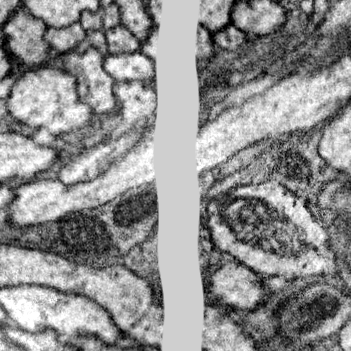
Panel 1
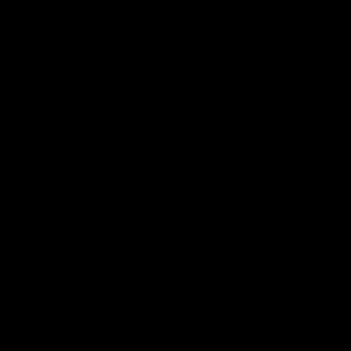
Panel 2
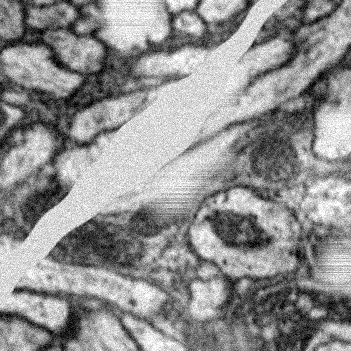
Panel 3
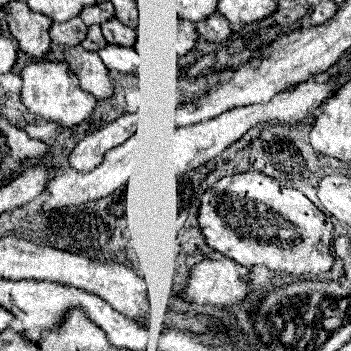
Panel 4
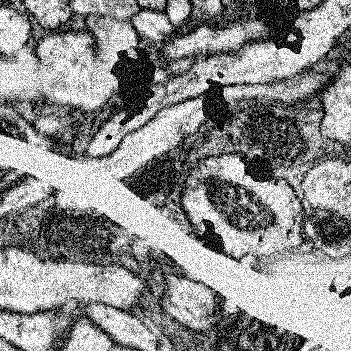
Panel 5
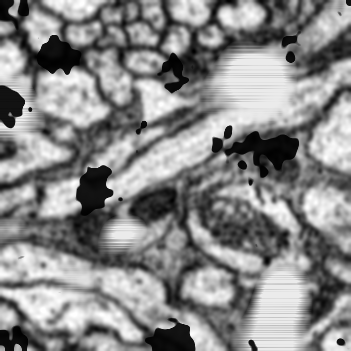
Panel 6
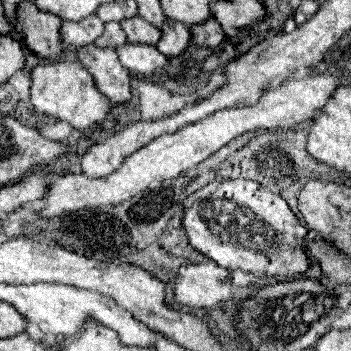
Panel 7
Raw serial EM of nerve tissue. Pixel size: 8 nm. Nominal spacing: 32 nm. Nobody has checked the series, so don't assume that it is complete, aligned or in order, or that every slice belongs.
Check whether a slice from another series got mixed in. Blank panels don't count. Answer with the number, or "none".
none

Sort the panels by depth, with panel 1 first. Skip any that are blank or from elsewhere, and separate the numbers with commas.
1, 6, 7, 4, 5, 3

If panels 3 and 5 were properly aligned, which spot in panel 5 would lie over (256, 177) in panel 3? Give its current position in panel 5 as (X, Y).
(251, 145)

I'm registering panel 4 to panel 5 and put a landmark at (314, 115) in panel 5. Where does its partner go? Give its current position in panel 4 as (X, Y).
(303, 127)

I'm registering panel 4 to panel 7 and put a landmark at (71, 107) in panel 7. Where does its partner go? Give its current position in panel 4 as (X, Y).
(62, 107)

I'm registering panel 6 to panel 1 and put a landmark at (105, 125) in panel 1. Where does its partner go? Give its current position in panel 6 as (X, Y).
(126, 123)

